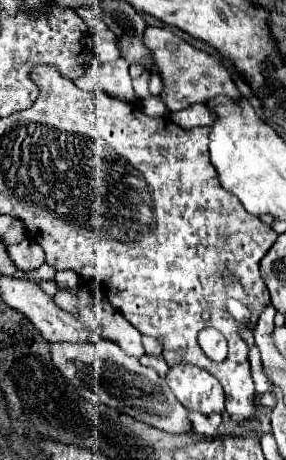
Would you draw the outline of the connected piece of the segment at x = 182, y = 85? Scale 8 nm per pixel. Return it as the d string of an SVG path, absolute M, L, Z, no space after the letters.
M151 26L143 34L143 44L151 52L153 68L163 80L161 100L165 102L169 112L179 112L193 102L207 102L211 96L217 94L231 94L231 74L225 72L223 62L211 54L193 48L171 30Z

